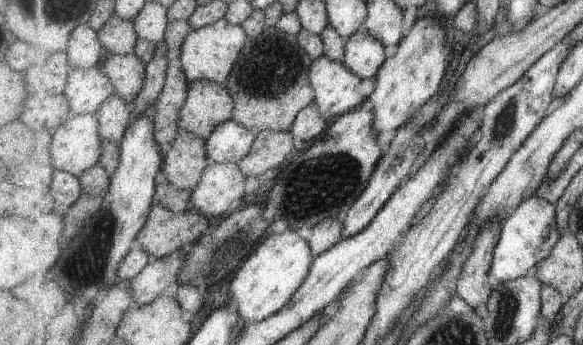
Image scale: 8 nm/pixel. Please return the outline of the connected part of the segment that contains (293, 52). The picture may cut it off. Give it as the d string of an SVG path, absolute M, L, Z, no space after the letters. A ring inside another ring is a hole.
M267 26L257 38L247 41L226 84L236 102L232 119L254 131L291 130L297 115L314 102L316 92L310 79L313 64L297 35Z

